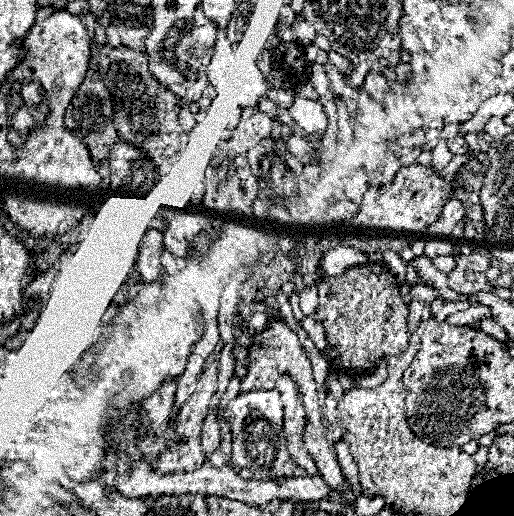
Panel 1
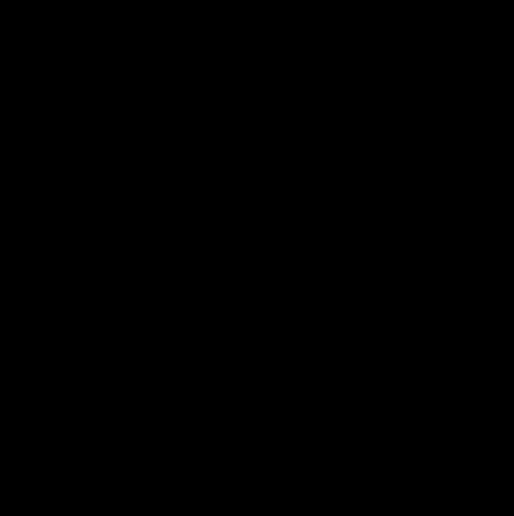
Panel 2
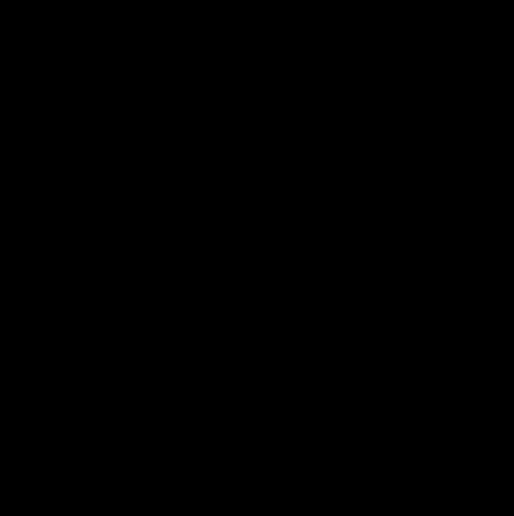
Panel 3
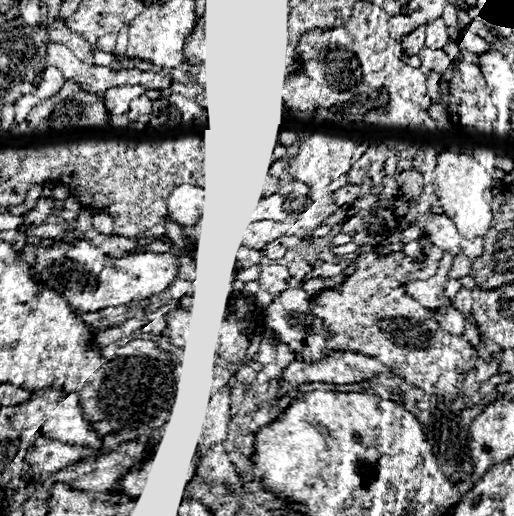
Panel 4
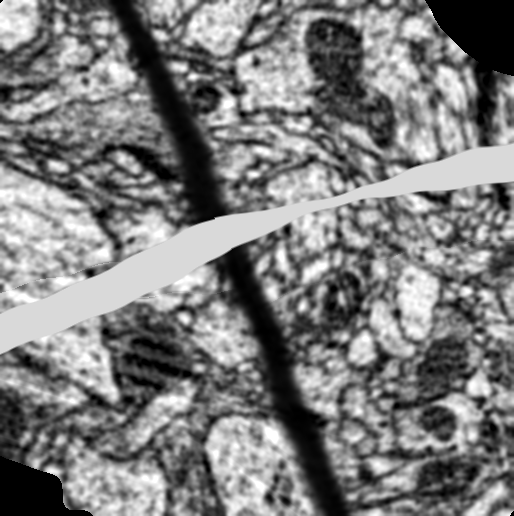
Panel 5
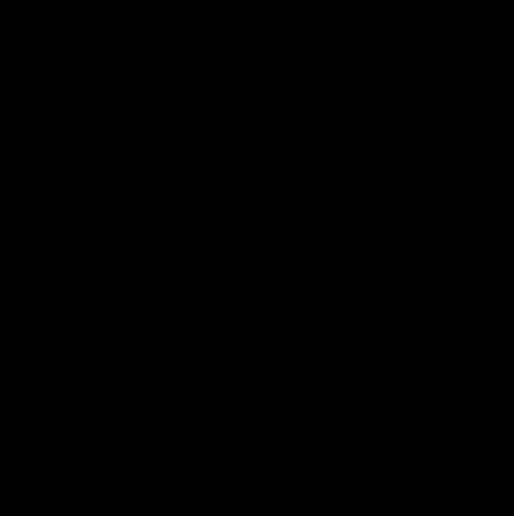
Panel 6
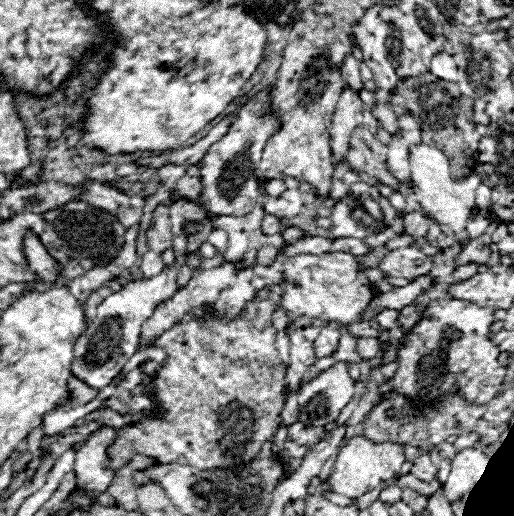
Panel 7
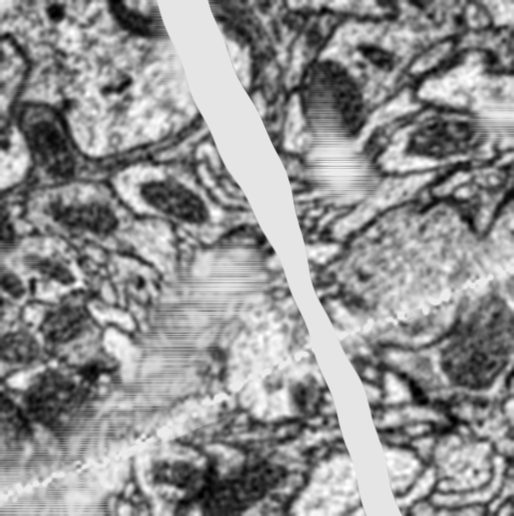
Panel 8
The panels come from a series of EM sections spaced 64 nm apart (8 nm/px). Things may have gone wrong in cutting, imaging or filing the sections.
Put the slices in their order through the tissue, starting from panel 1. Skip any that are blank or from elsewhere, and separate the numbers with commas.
1, 8, 7, 4, 5

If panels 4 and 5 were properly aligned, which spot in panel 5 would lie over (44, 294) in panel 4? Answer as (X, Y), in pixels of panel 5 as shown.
(92, 234)

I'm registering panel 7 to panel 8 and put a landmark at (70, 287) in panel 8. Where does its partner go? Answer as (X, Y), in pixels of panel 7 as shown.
(403, 76)

